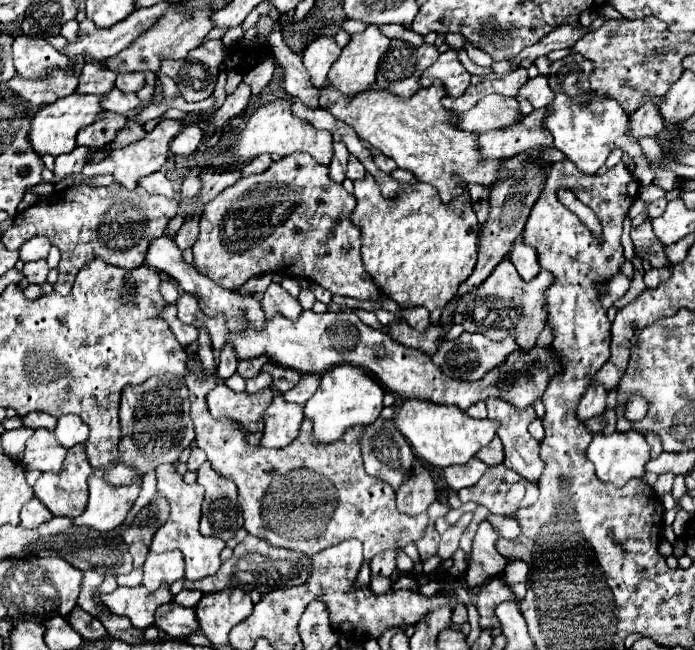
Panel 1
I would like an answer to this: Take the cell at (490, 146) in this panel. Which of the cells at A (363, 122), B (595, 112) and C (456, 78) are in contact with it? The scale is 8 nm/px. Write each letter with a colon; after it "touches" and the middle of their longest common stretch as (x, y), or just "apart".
A: touches (482, 154)
B: touches (547, 130)
C: apart

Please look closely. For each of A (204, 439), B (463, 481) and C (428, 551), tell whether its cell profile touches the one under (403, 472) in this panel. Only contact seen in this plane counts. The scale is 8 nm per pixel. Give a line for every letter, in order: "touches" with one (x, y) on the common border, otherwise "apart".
A: touches (364, 467)
B: apart
C: apart

